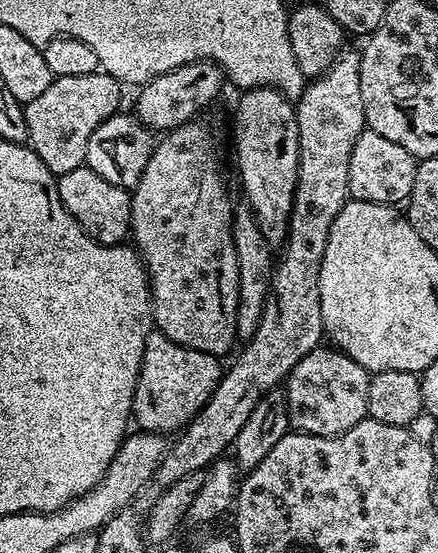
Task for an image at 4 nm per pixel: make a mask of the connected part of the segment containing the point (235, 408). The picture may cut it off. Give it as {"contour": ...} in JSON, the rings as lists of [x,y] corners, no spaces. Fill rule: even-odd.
{"contour":[[[344,49],[324,74],[310,79],[304,85],[303,95],[295,102],[297,116],[297,136],[299,137],[299,179],[293,200],[293,212],[287,229],[287,241],[282,247],[283,263],[274,267],[271,276],[271,292],[268,297],[261,324],[255,335],[246,339],[243,351],[235,358],[231,367],[226,367],[220,377],[217,388],[211,399],[192,422],[174,439],[166,456],[161,460],[153,479],[156,491],[165,489],[169,484],[181,480],[181,476],[189,476],[198,470],[206,471],[216,458],[222,458],[232,449],[237,432],[241,432],[245,420],[249,420],[249,412],[257,408],[257,404],[271,390],[286,383],[291,370],[309,352],[319,349],[325,338],[323,317],[321,316],[321,256],[325,252],[325,240],[331,227],[331,221],[341,212],[341,208],[349,200],[349,156],[353,156],[353,144],[357,144],[357,136],[361,136],[366,127],[365,104],[361,104],[361,76],[359,75],[358,49]]]}

